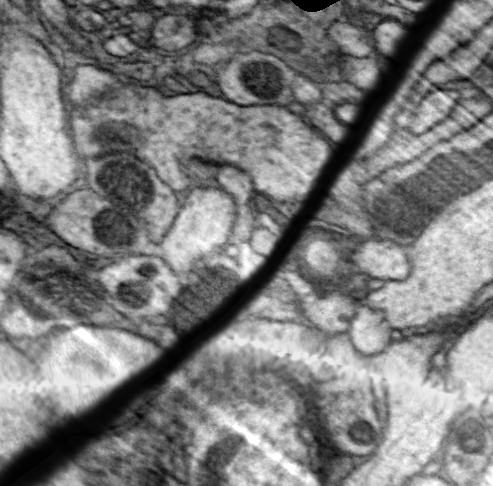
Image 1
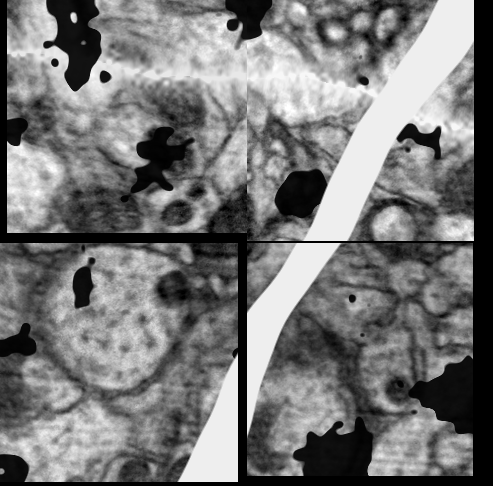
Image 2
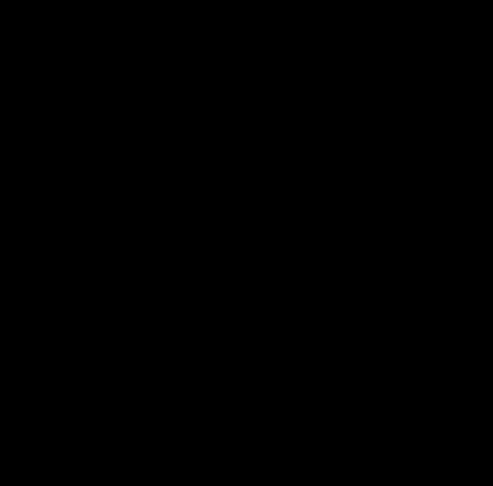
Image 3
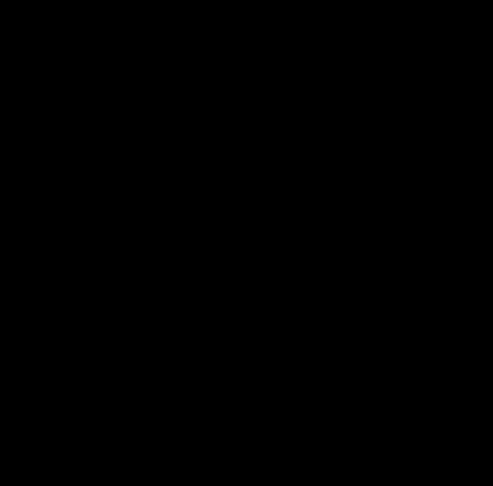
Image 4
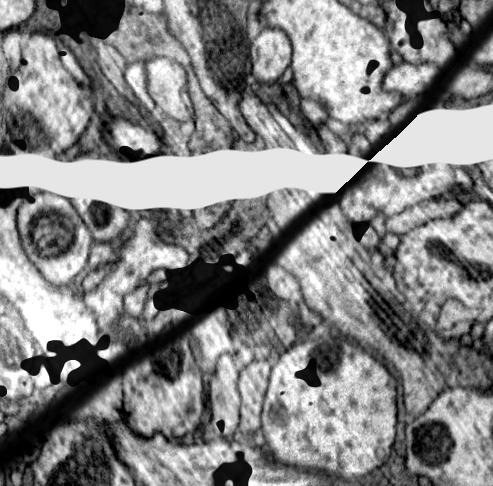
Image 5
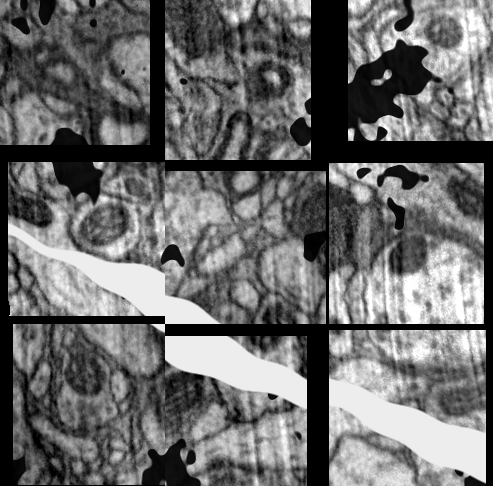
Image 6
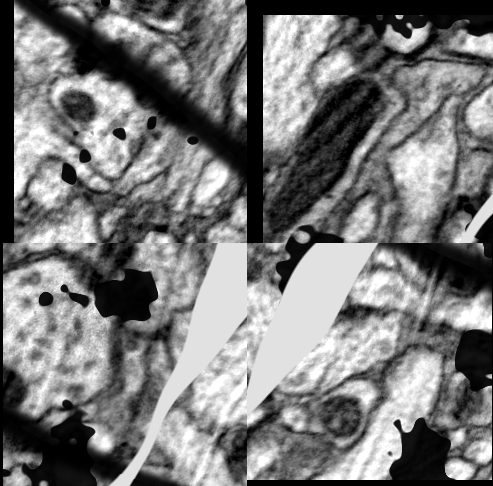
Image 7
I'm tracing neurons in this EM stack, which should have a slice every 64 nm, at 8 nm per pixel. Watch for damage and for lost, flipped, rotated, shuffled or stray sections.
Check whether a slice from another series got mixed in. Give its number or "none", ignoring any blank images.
none

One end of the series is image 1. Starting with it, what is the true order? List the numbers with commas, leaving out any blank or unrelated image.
1, 2, 7, 6, 5

